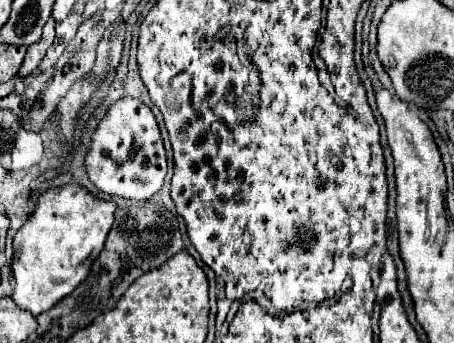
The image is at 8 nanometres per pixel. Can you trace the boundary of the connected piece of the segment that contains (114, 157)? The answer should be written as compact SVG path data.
M121 97L109 105L105 117L97 121L93 131L85 153L85 169L89 181L109 195L147 201L161 189L167 173L165 149L155 115L141 99Z

